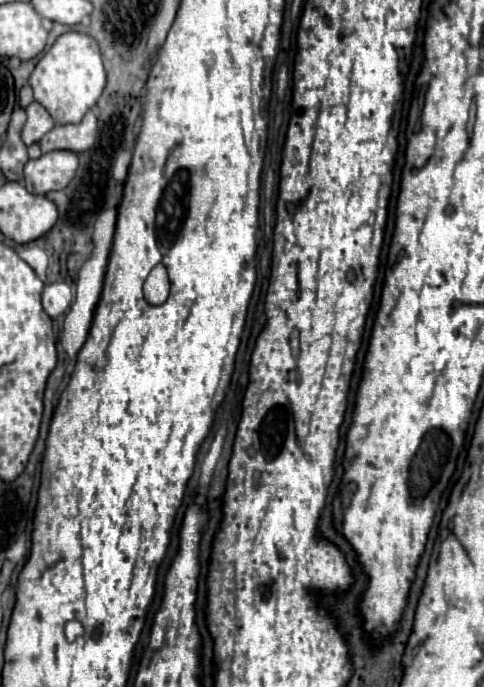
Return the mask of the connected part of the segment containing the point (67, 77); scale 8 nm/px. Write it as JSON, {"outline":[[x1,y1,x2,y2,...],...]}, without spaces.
{"outline":[[67,32,57,38,57,42,41,56,37,62,29,84,33,88,35,100,45,106,45,110,51,114,55,124,77,124,81,118,91,110,103,88,105,88,105,68,101,62,101,54,97,48,97,42,79,32]]}

